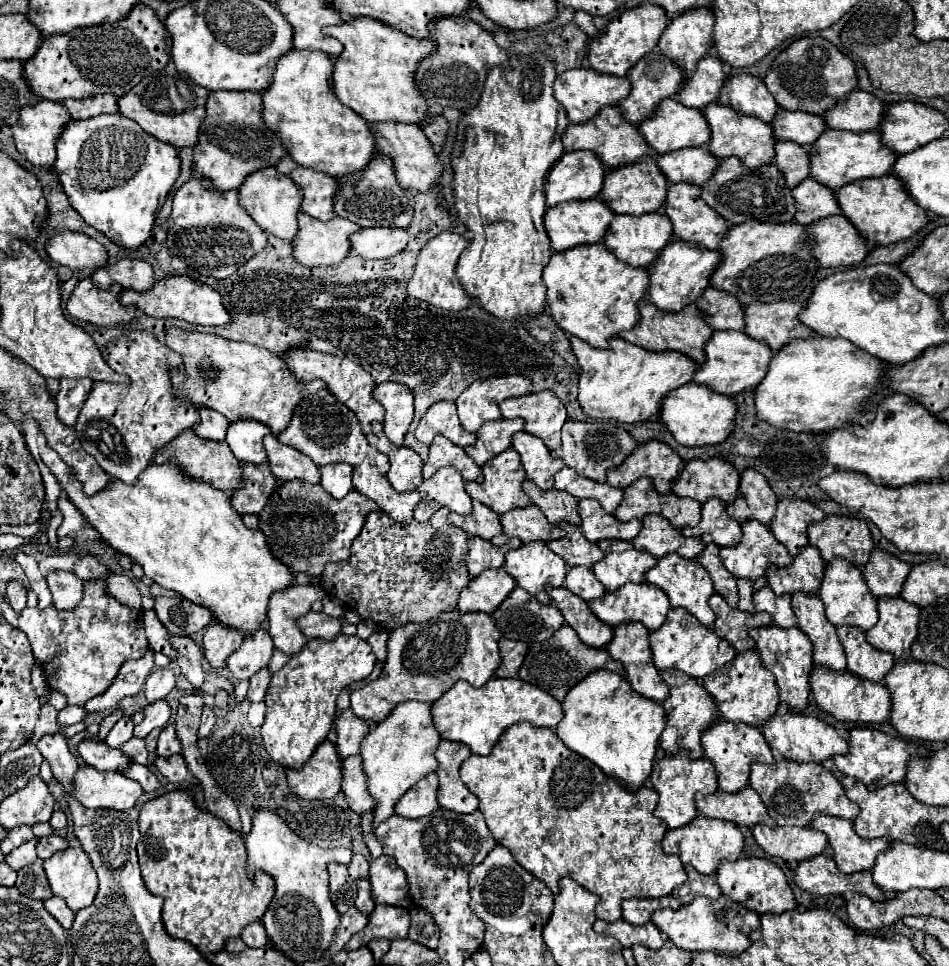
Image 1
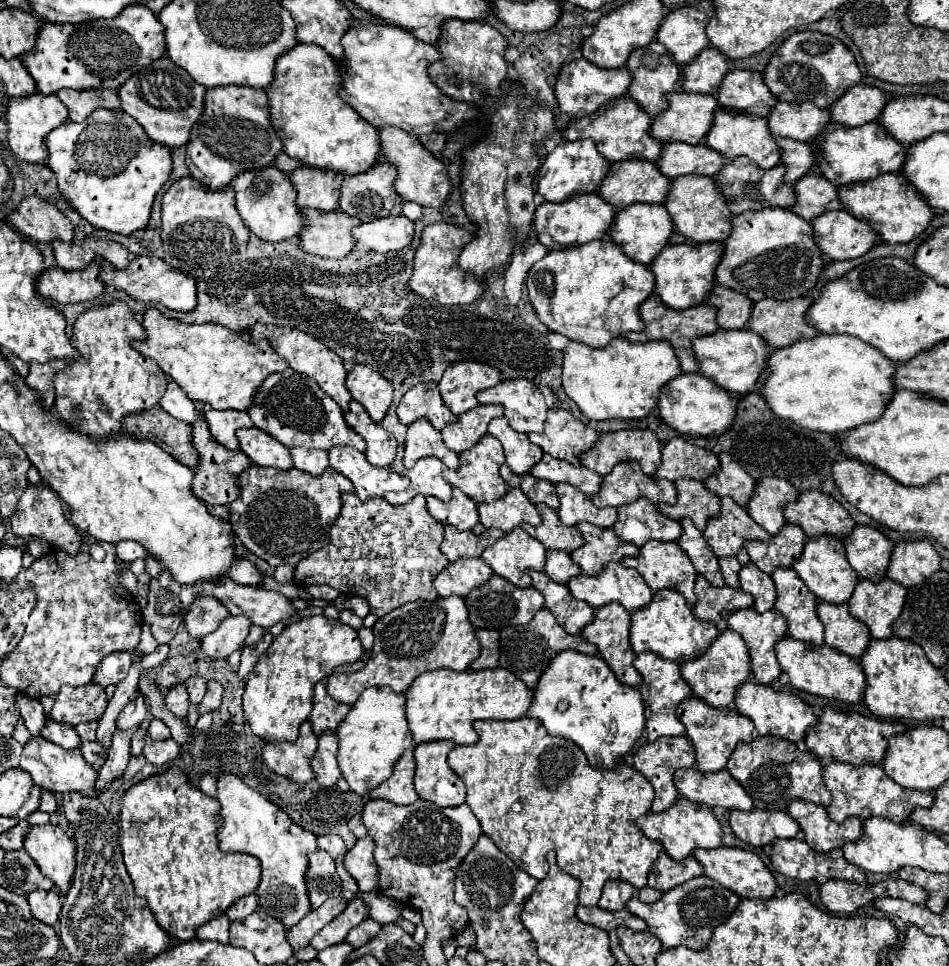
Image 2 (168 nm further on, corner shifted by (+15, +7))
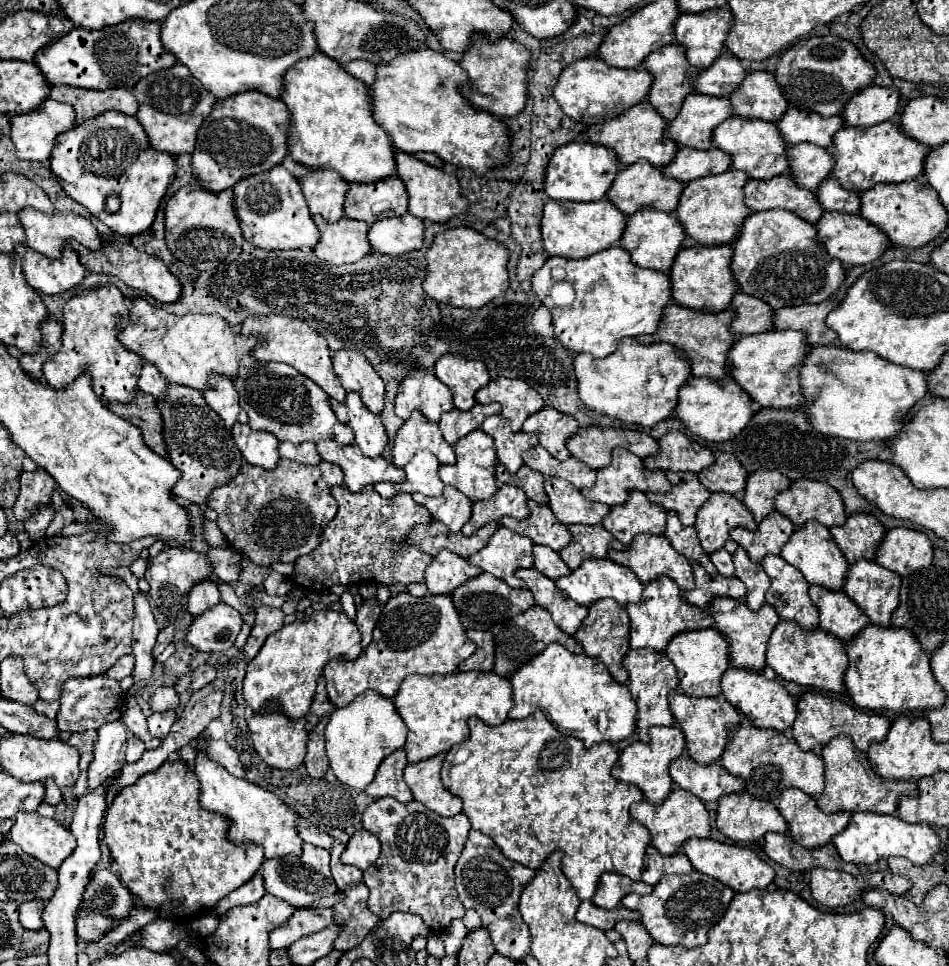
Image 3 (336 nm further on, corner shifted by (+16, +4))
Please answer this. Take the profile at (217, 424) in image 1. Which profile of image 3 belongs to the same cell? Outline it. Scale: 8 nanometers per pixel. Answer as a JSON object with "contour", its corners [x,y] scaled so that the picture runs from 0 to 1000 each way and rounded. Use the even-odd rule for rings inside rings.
{"contour":[[[150,375],[150,385],[145,393],[145,402],[154,408],[160,408],[162,412],[173,412],[175,410],[175,400],[177,395],[169,389],[166,381],[162,377]]]}

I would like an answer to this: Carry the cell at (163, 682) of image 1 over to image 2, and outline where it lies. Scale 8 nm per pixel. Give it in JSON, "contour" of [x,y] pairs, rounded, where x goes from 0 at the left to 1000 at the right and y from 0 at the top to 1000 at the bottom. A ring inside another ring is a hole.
{"contour":[[[146,715],[144,724],[136,726],[130,736],[123,742],[123,753],[125,755],[136,755],[140,751],[146,751],[155,740],[155,730],[153,730],[153,719]]]}

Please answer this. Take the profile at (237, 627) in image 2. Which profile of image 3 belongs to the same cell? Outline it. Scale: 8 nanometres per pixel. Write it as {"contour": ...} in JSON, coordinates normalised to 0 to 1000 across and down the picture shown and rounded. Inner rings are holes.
{"contour":[[[234,623],[228,625],[228,629],[202,640],[196,663],[213,675],[234,675],[247,667],[253,650],[253,634]]]}

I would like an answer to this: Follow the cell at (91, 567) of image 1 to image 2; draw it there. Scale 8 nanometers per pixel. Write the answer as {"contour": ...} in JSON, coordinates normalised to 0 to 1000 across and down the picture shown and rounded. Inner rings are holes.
{"contour":[[[47,500],[31,502],[26,506],[26,510],[20,517],[18,531],[14,531],[14,535],[12,535],[12,548],[18,556],[41,556],[41,558],[50,560],[54,566],[66,568],[66,572],[71,572],[75,577],[81,575],[83,566],[85,566],[83,550],[68,537],[66,525],[64,525],[64,519],[62,519],[60,510]]]}

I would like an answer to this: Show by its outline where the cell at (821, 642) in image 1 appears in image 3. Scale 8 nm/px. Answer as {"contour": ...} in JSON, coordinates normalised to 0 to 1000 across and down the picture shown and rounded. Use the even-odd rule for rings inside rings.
{"contour":[[[805,576],[803,586],[813,600],[807,623],[818,629],[824,642],[839,642],[845,650],[858,650],[862,646],[862,634],[851,617],[847,596],[822,576]]]}

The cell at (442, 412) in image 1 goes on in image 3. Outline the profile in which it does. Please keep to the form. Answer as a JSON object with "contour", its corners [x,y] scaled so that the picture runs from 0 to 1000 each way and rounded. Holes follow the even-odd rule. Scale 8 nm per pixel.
{"contour":[[[438,381],[421,395],[417,408],[417,431],[430,435],[434,424],[443,424],[451,435],[462,437],[464,431],[478,422],[474,402],[466,398],[455,383]]]}

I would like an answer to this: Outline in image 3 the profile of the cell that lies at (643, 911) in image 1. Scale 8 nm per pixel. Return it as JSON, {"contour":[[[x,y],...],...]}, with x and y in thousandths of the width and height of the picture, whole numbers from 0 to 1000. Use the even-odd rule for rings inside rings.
{"contour":[[[639,903],[632,907],[632,913],[630,913],[624,934],[632,940],[643,942],[643,940],[652,938],[655,930],[664,923],[683,925],[683,923],[687,923],[687,917],[683,917],[674,911],[667,912],[661,907]]]}

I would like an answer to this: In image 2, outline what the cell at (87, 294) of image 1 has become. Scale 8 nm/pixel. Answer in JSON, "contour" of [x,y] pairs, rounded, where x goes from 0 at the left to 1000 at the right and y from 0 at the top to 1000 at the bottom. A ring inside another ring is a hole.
{"contour":[[[98,270],[87,281],[66,281],[62,276],[52,278],[39,289],[39,301],[64,316],[98,312],[111,301],[111,295],[104,291],[104,278],[104,270]]]}

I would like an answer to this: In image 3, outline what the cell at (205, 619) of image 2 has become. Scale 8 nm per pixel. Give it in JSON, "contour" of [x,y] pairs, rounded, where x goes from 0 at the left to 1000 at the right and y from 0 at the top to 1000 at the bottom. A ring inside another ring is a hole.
{"contour":[[[213,600],[211,605],[207,605],[207,609],[202,609],[202,613],[198,613],[198,631],[202,638],[213,636],[215,631],[223,629],[230,623],[232,613],[226,600]]]}

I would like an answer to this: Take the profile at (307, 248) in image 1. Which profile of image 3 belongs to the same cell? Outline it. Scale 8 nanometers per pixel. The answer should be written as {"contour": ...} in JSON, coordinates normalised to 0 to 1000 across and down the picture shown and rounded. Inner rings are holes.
{"contour":[[[331,224],[333,234],[337,236],[337,251],[331,257],[331,263],[337,269],[348,273],[369,273],[381,269],[392,261],[388,251],[388,232],[379,228],[360,226],[354,232],[344,230],[339,224]]]}

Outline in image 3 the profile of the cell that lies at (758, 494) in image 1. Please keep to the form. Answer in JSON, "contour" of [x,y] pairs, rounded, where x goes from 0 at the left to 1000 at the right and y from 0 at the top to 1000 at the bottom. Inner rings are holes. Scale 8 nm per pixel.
{"contour":[[[754,468],[752,480],[740,487],[736,495],[748,509],[767,509],[767,511],[780,513],[784,509],[788,491],[773,470]]]}

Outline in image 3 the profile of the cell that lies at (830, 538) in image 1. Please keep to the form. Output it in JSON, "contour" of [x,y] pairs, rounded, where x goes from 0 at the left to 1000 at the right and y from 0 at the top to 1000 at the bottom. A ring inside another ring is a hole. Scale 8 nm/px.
{"contour":[[[841,497],[818,513],[816,526],[832,536],[839,545],[849,538],[862,538],[868,545],[885,545],[891,540],[891,530],[885,511],[868,499]]]}

